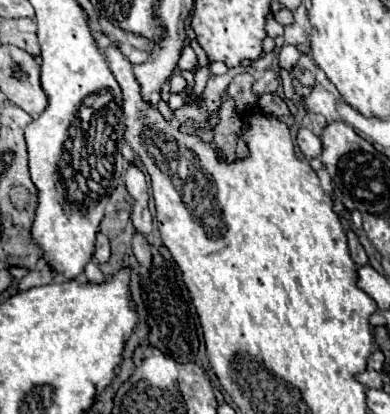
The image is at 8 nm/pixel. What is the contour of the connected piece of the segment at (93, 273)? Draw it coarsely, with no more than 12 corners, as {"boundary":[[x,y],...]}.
{"boundary":[[96,262],[86,266],[88,282],[102,284],[104,274],[100,272]]}

